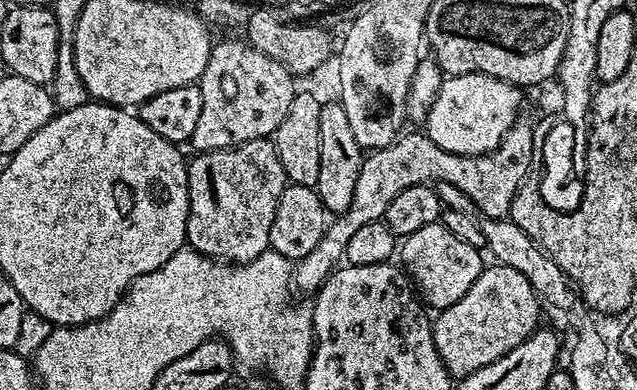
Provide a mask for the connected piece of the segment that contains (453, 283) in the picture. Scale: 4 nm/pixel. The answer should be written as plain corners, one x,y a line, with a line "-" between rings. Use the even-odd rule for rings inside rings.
439,221
407,235
398,250
399,261
419,297
436,312
450,308
450,304
458,304
458,300
470,292
470,284
474,284
486,268
480,254
477,247
458,240
458,236
454,236
454,232
447,230

